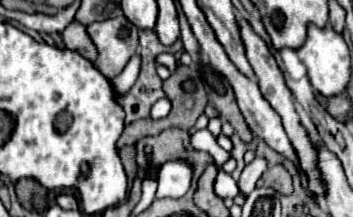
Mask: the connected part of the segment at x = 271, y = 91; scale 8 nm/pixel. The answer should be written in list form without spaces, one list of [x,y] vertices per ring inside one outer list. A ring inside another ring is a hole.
[[[239,23],[241,27],[241,39],[245,43],[245,51],[247,51],[247,59],[257,75],[257,81],[259,81],[259,87],[261,87],[261,93],[263,97],[271,103],[271,107],[279,113],[279,117],[283,119],[283,127],[285,127],[285,133],[287,137],[291,139],[291,145],[295,147],[295,155],[297,155],[297,163],[299,163],[299,169],[301,173],[307,177],[309,181],[309,189],[321,199],[323,197],[323,175],[319,175],[319,163],[315,163],[315,147],[311,147],[311,139],[307,139],[307,131],[303,131],[303,123],[301,123],[301,117],[297,113],[297,107],[295,107],[295,101],[293,101],[293,93],[289,91],[287,83],[285,83],[285,77],[283,77],[283,71],[279,69],[275,57],[271,55],[269,47],[265,45],[263,39],[259,39],[253,29],[249,27],[249,23]]]

